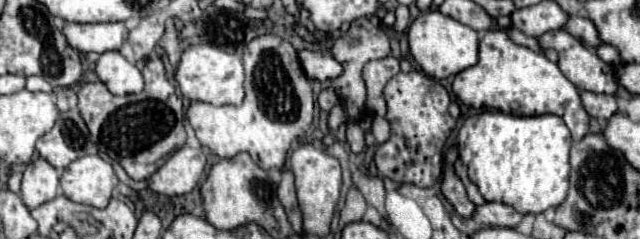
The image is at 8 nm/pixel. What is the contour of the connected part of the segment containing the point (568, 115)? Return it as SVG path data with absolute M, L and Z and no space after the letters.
M488 30L480 38L476 66L470 66L454 76L452 92L466 106L472 106L476 110L496 108L506 114L534 114L534 102L542 114L542 102L544 102L550 114L556 114L566 120L566 124L574 134L572 136L574 142L580 142L580 138L588 134L588 114L582 108L580 92L560 72L558 64L550 62L538 52L532 52L530 48L514 44L510 36L502 30Z

